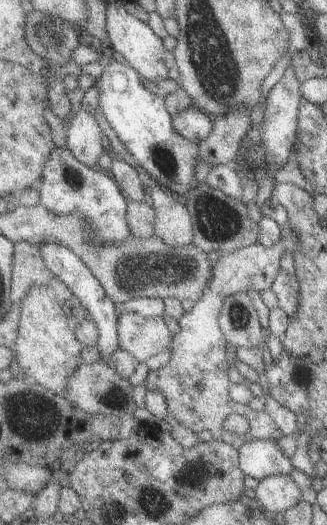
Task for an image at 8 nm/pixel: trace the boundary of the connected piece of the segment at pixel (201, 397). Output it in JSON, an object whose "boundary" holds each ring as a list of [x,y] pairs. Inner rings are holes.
{"boundary":[[[283,225],[281,238],[277,244],[263,246],[257,242],[252,246],[241,248],[233,253],[220,254],[214,263],[214,277],[207,286],[203,298],[196,302],[192,310],[178,320],[179,333],[174,336],[170,346],[171,358],[161,369],[149,372],[144,384],[151,392],[159,392],[166,401],[166,412],[179,425],[198,433],[207,430],[212,438],[240,450],[247,442],[255,440],[278,440],[284,435],[275,424],[275,420],[265,411],[257,411],[249,405],[235,403],[229,396],[232,383],[229,380],[230,362],[227,358],[227,338],[219,327],[219,314],[223,302],[233,294],[252,289],[263,293],[272,289],[275,278],[281,273],[279,262],[285,254],[294,257],[299,248],[299,234],[291,226]],[[229,414],[239,414],[249,420],[249,432],[239,436],[225,428],[225,420]]]}

